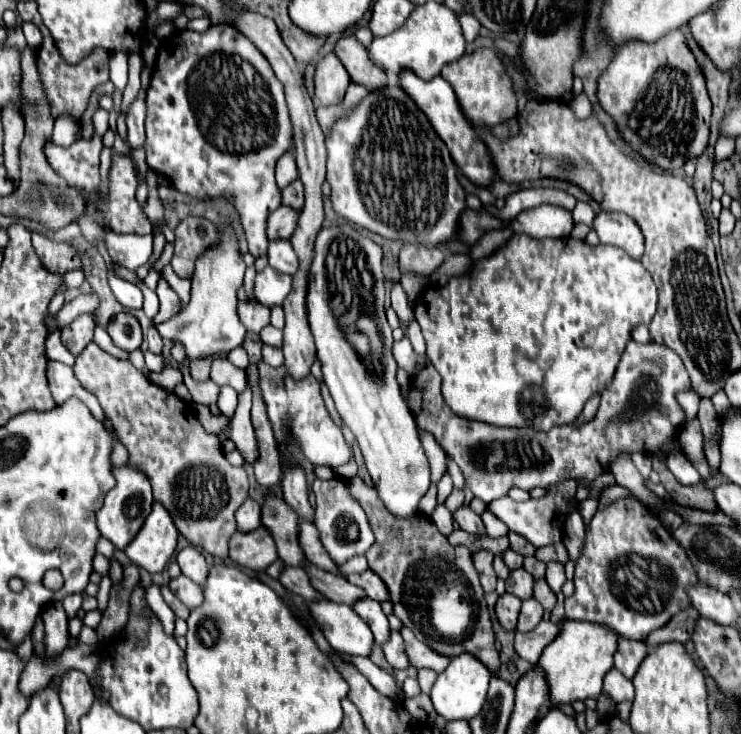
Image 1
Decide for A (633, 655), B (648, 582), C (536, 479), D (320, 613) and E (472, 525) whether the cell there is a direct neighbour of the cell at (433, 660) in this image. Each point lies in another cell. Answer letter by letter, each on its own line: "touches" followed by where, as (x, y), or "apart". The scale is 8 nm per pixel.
A: apart
B: apart
C: apart
D: apart
E: apart

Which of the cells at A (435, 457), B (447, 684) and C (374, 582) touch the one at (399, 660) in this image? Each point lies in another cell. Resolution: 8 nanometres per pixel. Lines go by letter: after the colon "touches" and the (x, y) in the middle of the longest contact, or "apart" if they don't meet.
A: apart
B: apart
C: apart

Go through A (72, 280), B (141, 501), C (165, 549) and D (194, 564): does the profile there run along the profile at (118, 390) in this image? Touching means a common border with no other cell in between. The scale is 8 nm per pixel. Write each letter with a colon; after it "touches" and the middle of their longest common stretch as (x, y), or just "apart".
A: apart
B: touches (145, 476)
C: touches (168, 513)
D: touches (199, 548)

